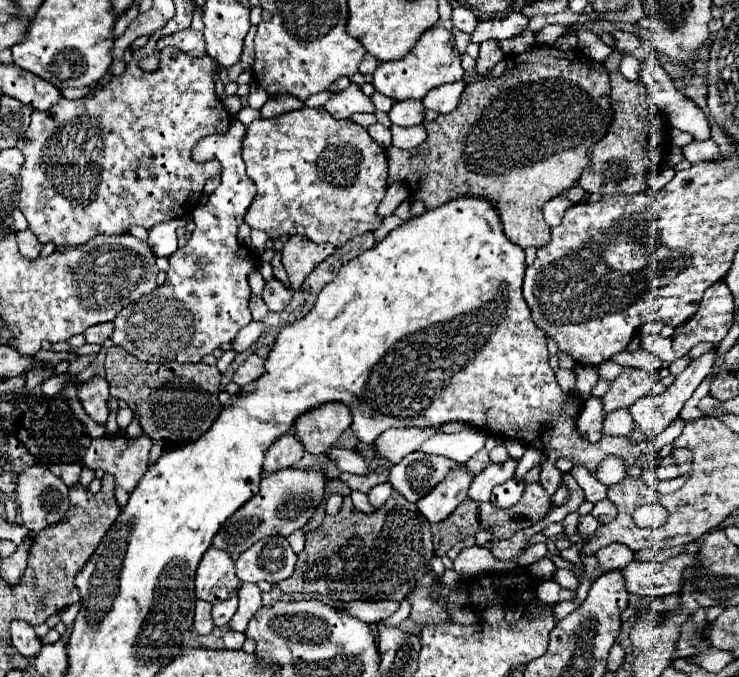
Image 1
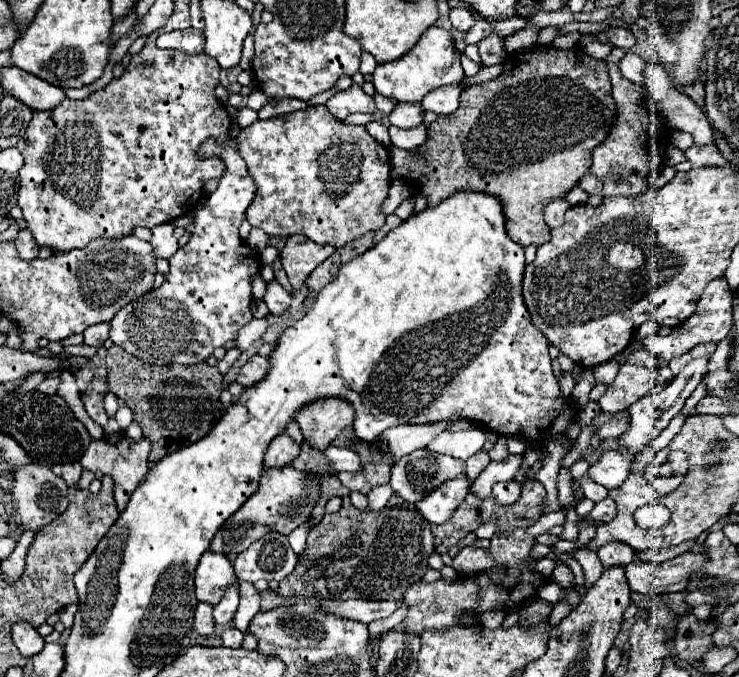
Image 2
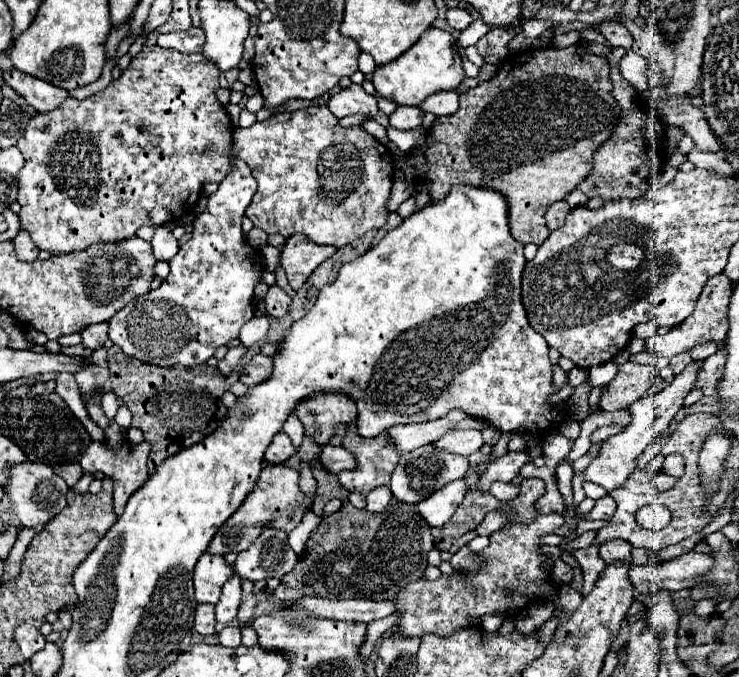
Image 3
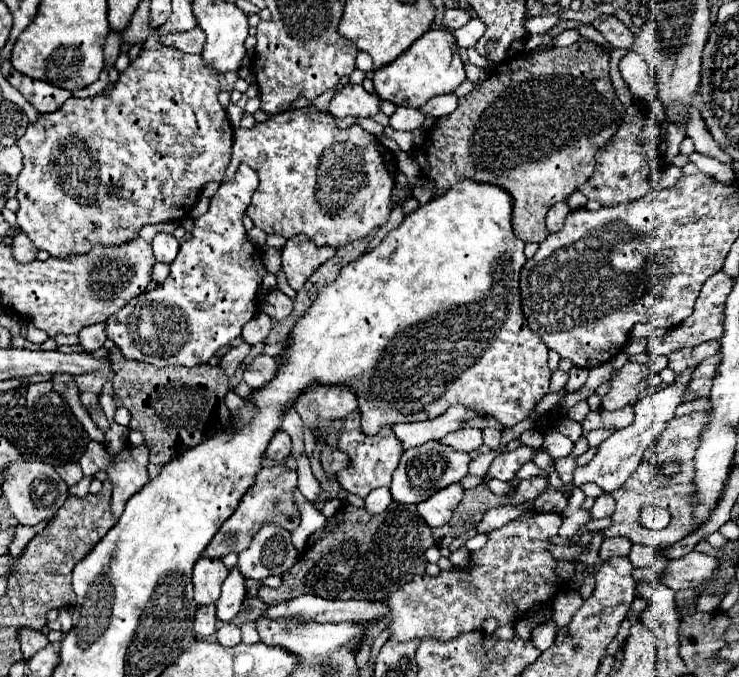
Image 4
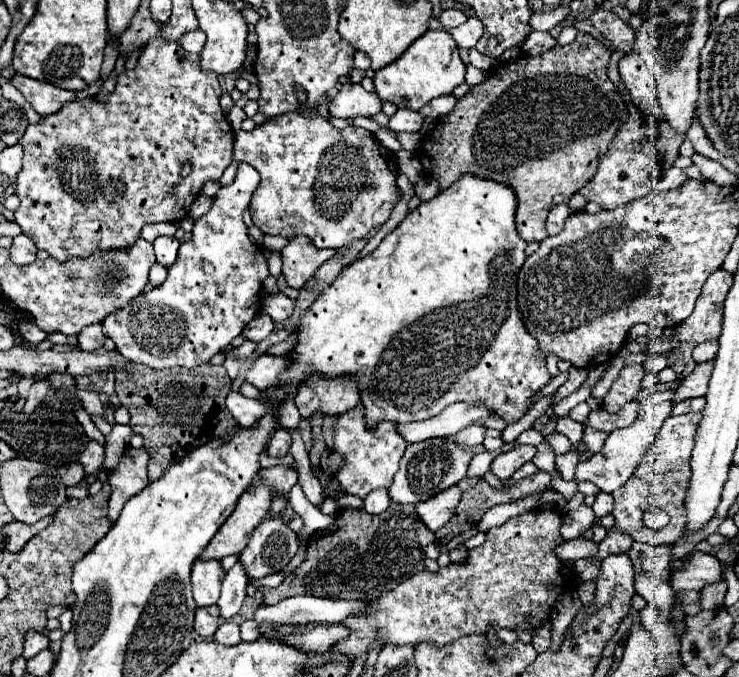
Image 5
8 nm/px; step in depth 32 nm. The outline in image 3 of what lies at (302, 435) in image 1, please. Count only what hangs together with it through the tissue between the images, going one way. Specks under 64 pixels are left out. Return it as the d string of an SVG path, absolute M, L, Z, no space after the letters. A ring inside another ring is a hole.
M320 394L312 400L304 400L304 404L296 408L296 416L302 422L306 436L318 446L326 446L340 424L352 424L356 420L356 404L352 404L348 396Z

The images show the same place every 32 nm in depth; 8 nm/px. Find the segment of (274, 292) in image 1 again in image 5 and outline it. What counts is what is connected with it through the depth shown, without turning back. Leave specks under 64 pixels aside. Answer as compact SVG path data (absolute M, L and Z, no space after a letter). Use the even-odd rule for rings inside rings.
M282 292L278 294L266 294L262 298L262 310L274 320L274 322L284 322L286 318L290 318L290 314L294 312L294 300L290 300L288 296L284 296Z

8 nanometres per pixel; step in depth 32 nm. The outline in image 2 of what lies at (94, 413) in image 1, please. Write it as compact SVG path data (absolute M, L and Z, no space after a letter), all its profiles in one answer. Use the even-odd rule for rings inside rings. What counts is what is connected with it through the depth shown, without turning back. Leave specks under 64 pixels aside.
M94 378L90 382L90 386L80 394L88 416L100 426L106 426L106 422L108 422L108 414L104 410L104 396L106 394L108 394L108 384L98 378Z

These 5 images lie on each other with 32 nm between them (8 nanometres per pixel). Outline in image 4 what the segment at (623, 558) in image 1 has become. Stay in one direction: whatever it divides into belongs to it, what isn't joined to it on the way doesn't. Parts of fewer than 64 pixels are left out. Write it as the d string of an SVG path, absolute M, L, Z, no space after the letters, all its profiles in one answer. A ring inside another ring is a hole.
M620 536L608 538L600 546L600 558L602 560L608 560L608 558L614 558L614 556L628 556L630 554L630 548L632 548L632 542L630 540L624 540Z

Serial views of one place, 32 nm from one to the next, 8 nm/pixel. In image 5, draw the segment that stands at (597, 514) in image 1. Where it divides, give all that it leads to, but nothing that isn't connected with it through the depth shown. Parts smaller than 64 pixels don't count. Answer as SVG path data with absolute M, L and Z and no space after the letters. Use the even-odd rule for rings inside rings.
M600 492L600 494L596 496L596 502L594 502L594 506L592 506L596 518L602 518L602 516L612 514L612 508L614 508L614 498L612 498L610 494L604 494L604 492Z

